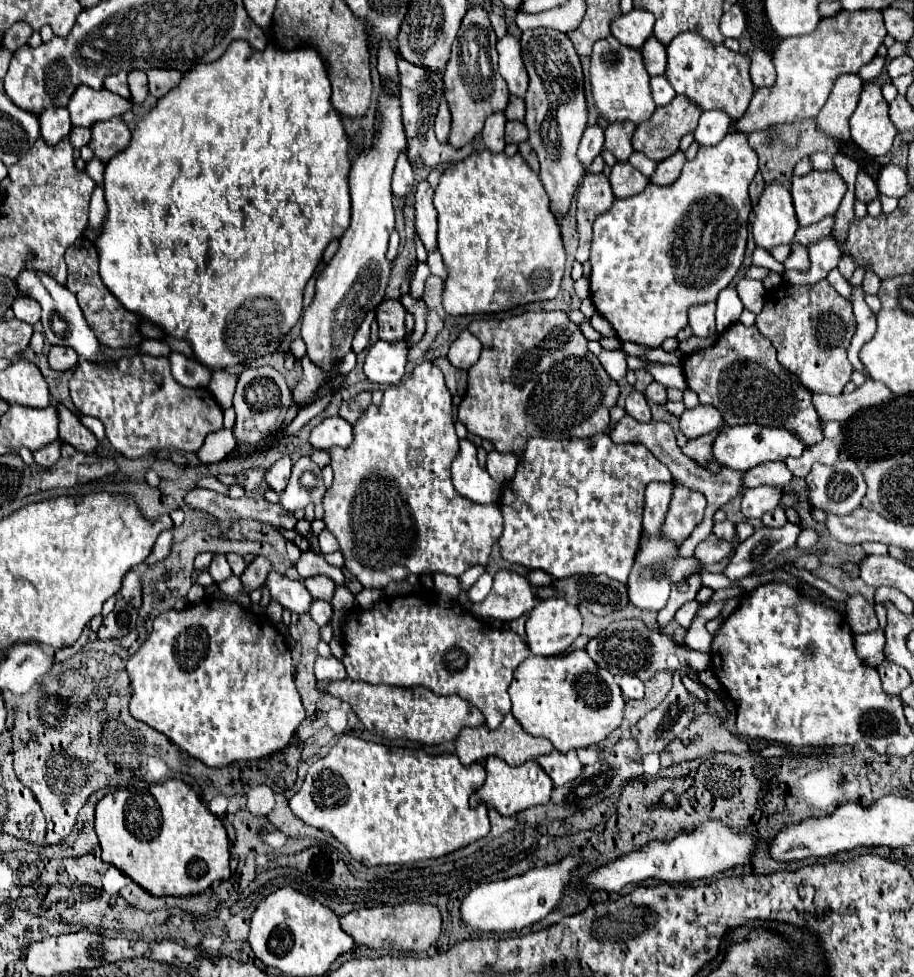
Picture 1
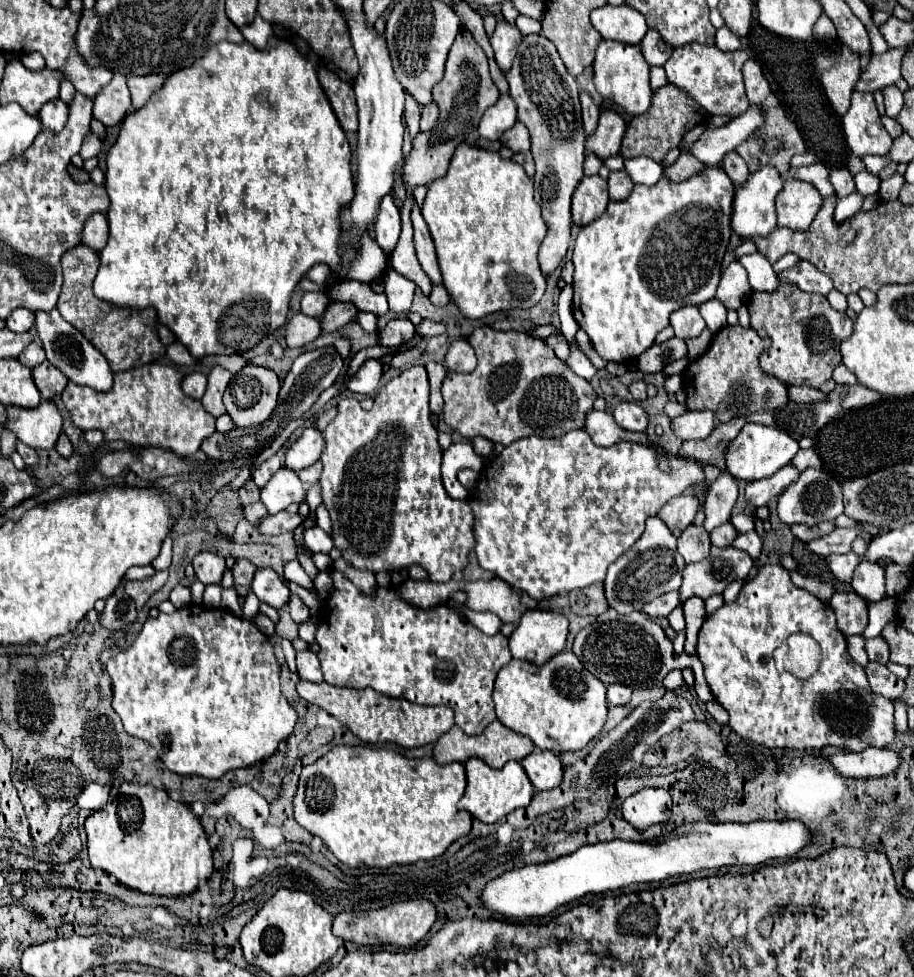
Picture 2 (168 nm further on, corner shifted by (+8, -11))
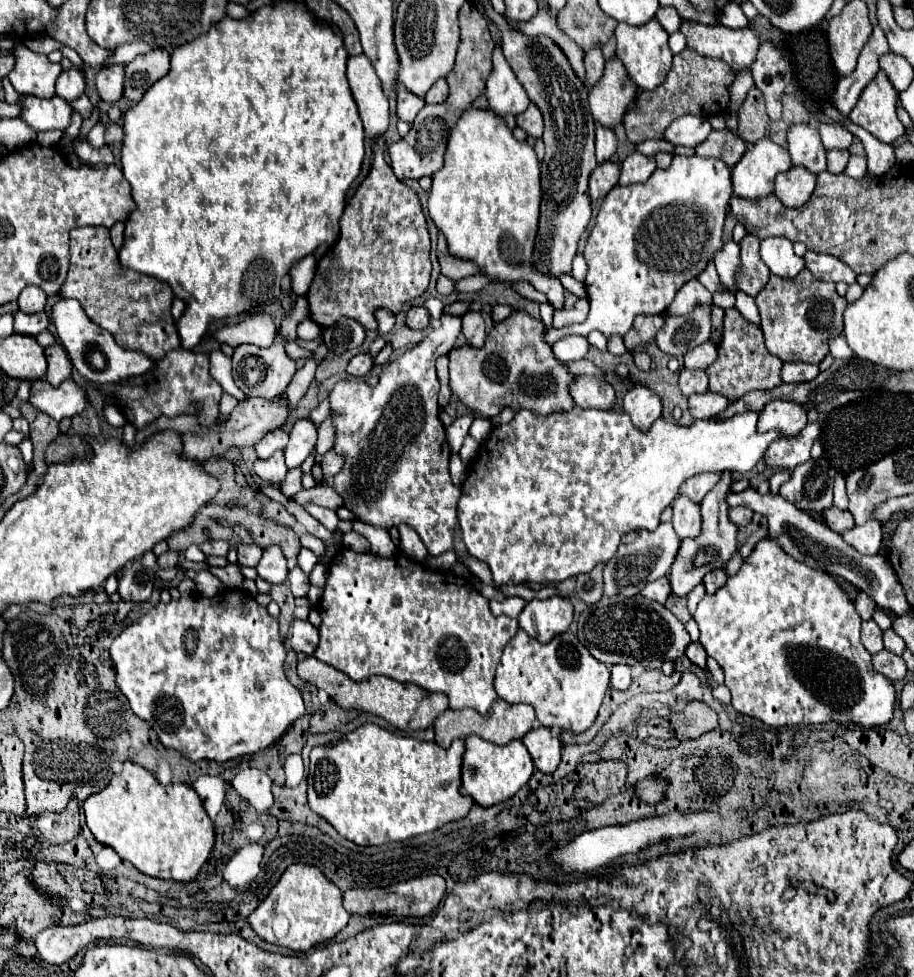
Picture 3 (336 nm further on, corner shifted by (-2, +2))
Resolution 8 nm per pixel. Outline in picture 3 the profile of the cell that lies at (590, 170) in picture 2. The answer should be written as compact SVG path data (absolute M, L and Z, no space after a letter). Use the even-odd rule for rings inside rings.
M598 125L596 127L596 159L598 163L608 161L616 153L616 135L612 129Z

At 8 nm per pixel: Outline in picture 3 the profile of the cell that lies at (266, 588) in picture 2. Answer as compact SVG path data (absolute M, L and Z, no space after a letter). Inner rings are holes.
M276 545L266 547L260 563L256 565L256 571L270 585L284 583L288 579L288 565L286 565L286 557L280 553L280 547L276 547Z

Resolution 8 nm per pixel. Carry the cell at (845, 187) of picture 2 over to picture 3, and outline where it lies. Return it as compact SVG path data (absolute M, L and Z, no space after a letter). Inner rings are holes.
M830 149L826 153L826 157L828 157L828 171L830 173L842 173L842 169L848 163L850 153L848 151L840 151L840 149Z

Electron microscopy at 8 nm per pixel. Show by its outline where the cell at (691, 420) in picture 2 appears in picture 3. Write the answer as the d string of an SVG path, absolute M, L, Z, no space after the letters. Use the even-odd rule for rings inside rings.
M712 391L696 393L690 397L690 413L694 419L712 419L720 411L724 411L728 407L728 403L730 403L728 397L716 395Z

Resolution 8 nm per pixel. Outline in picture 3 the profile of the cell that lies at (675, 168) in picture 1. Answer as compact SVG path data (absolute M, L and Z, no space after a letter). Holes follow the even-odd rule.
M722 129L722 131L712 131L698 147L696 147L696 155L700 157L716 157L716 159L722 159L728 167L734 167L740 157L744 155L746 151L746 141L728 131L728 129Z

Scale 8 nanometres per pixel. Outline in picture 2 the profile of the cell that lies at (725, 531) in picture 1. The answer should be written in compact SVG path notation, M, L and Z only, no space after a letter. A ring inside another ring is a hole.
M730 522L718 526L718 528L714 528L714 530L710 532L710 540L712 540L712 544L718 546L718 548L730 546L736 536L738 536L738 534L736 534L736 530L734 530L734 526L732 526Z

